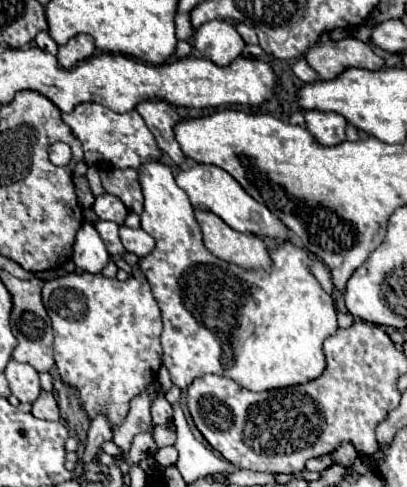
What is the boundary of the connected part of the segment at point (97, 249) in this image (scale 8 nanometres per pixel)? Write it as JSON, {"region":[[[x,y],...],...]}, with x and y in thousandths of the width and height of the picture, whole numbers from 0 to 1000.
{"region":[[[204,458],[179,503],[179,540],[214,561],[243,561],[268,540],[268,532],[273,528],[238,470],[219,458]]]}

